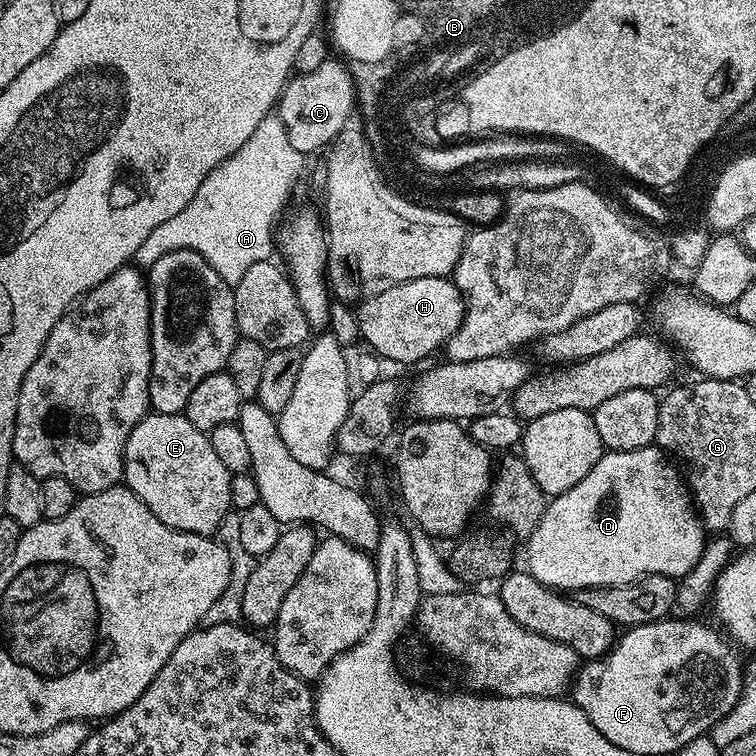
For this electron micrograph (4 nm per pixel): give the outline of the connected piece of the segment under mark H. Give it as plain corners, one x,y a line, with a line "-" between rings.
446,276
414,278
401,284
388,284
381,292
368,296
355,309
360,339
368,348
385,361
393,360
396,364
416,364
436,351
443,349
448,340
462,326
464,321
464,295
458,290
455,279

